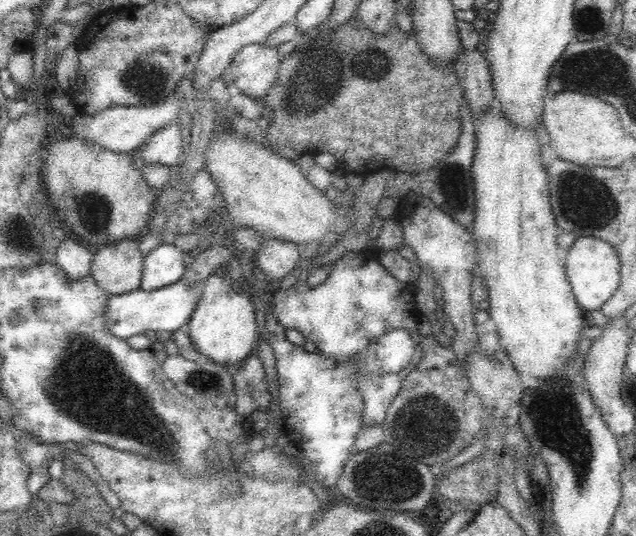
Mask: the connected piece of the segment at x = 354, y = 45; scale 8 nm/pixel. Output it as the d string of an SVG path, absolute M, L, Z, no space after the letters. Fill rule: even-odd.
M353 16L353 19L349 20L347 24L343 24L339 30L316 31L316 33L312 31L306 34L309 35L307 43L298 44L289 56L282 57L281 64L278 66L277 78L262 98L265 102L264 106L269 112L268 132L261 140L253 138L253 142L258 142L258 144L262 144L262 146L266 146L274 152L279 152L279 149L283 146L287 146L297 153L313 156L319 154L319 152L327 152L335 158L335 162L339 165L339 171L344 175L348 172L351 174L351 172L363 172L365 170L365 176L376 174L383 168L393 168L396 172L411 173L412 175L423 173L433 169L457 146L462 132L461 106L463 106L464 88L460 85L460 80L455 74L453 62L435 64L432 60L429 60L416 41L413 31L407 34L398 27L389 30L389 32L383 32L383 34L371 34Z

